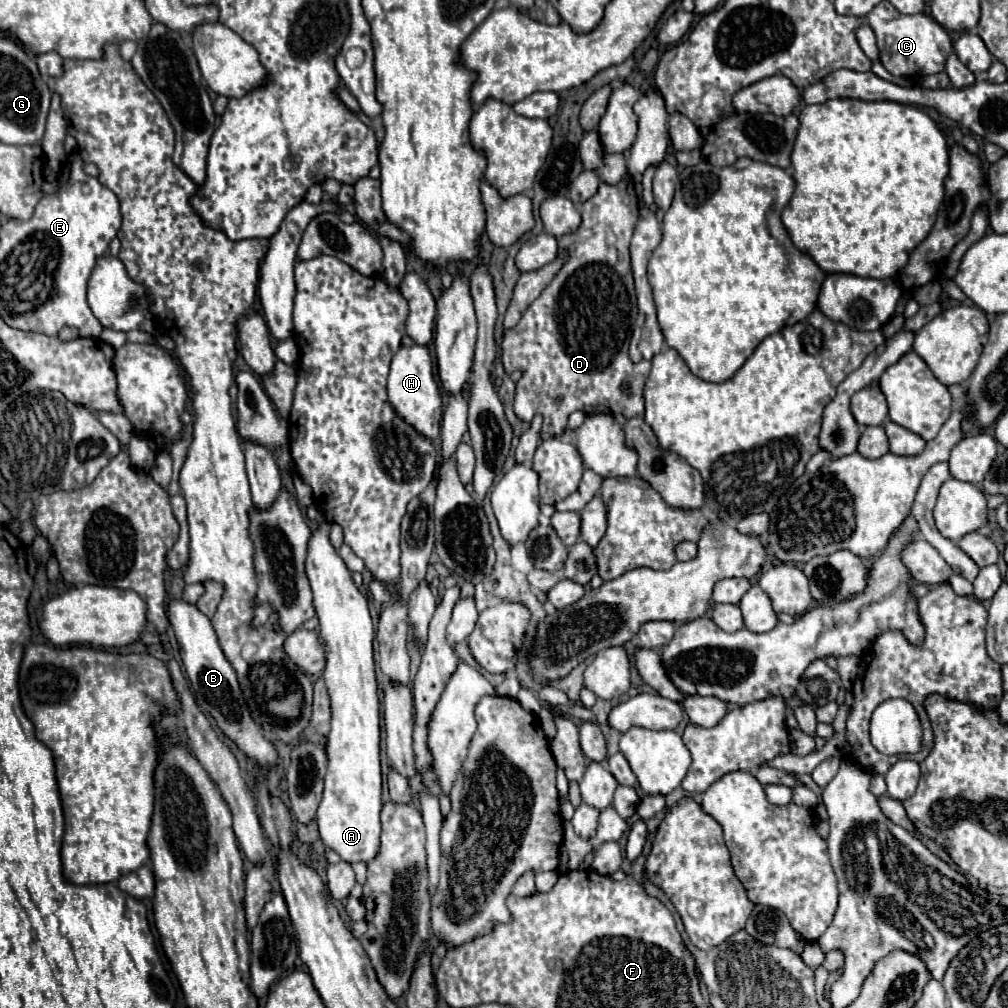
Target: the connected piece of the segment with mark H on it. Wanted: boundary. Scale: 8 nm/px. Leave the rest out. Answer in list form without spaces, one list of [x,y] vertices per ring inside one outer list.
[[[410,345],[400,347],[392,359],[390,375],[388,375],[388,399],[390,405],[410,423],[418,433],[434,439],[440,435],[440,421],[442,421],[442,395],[434,375],[432,357],[428,345]]]

